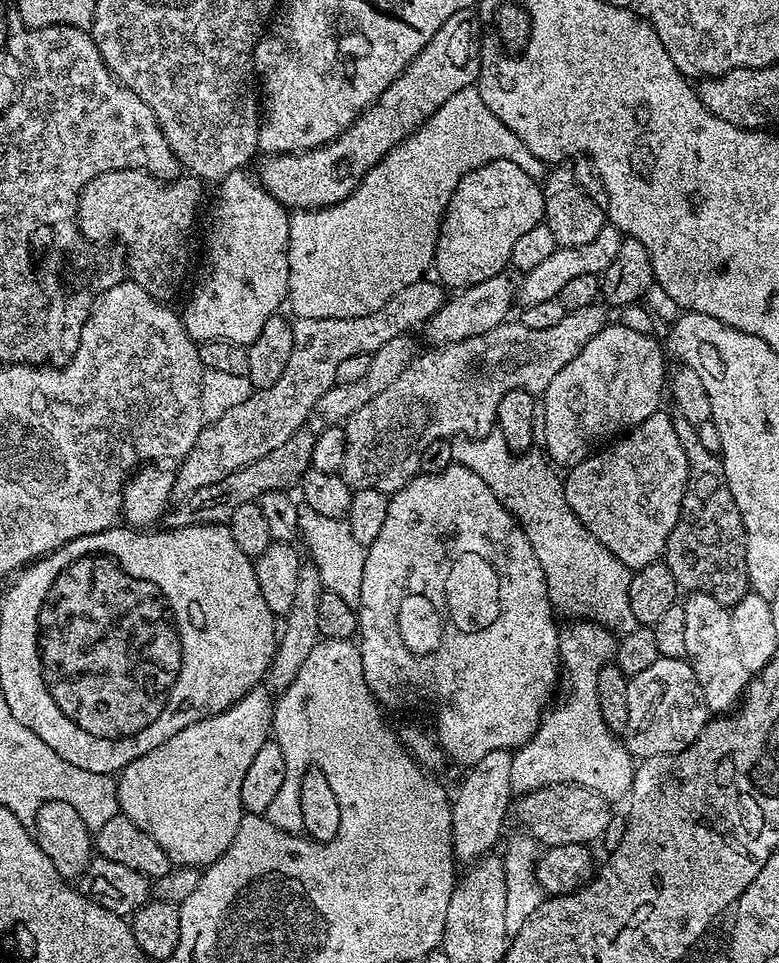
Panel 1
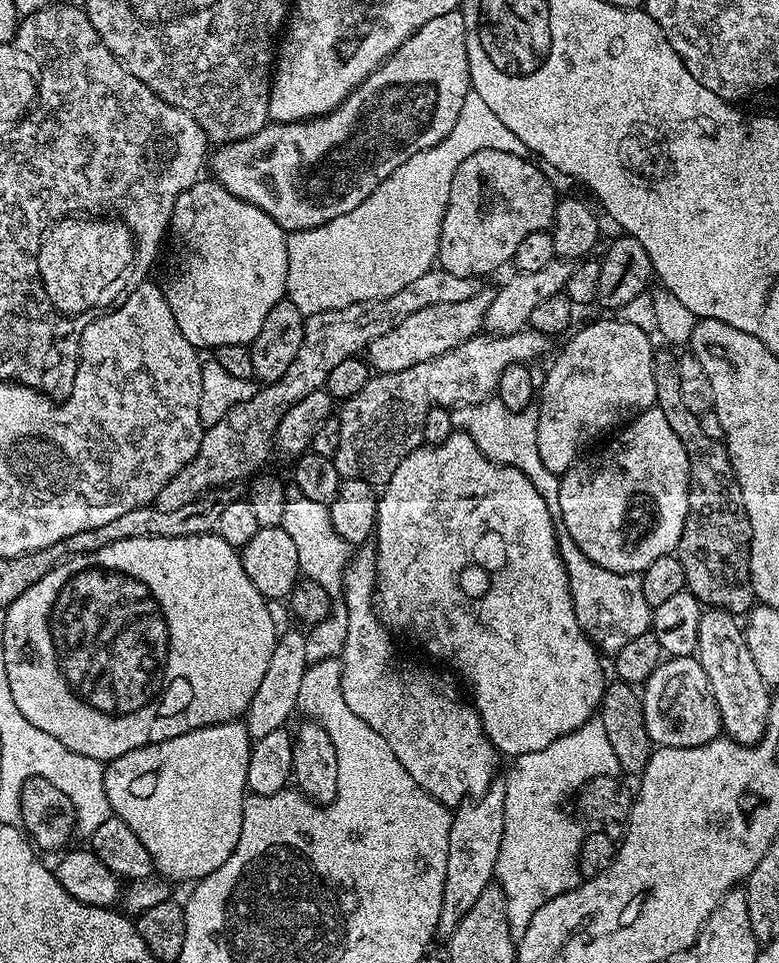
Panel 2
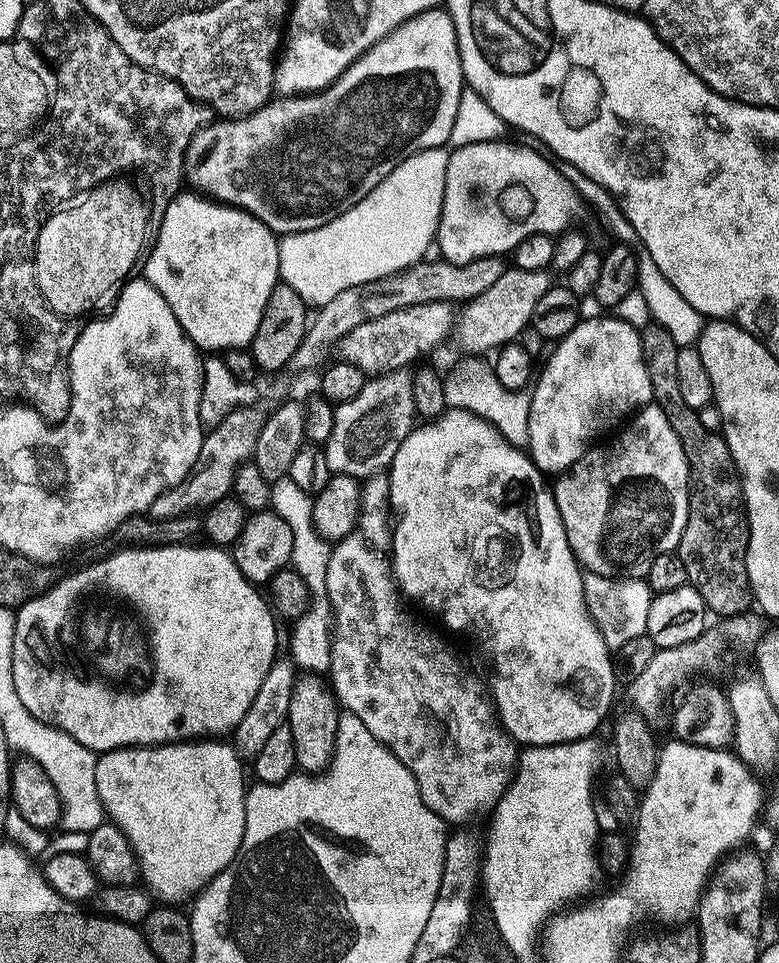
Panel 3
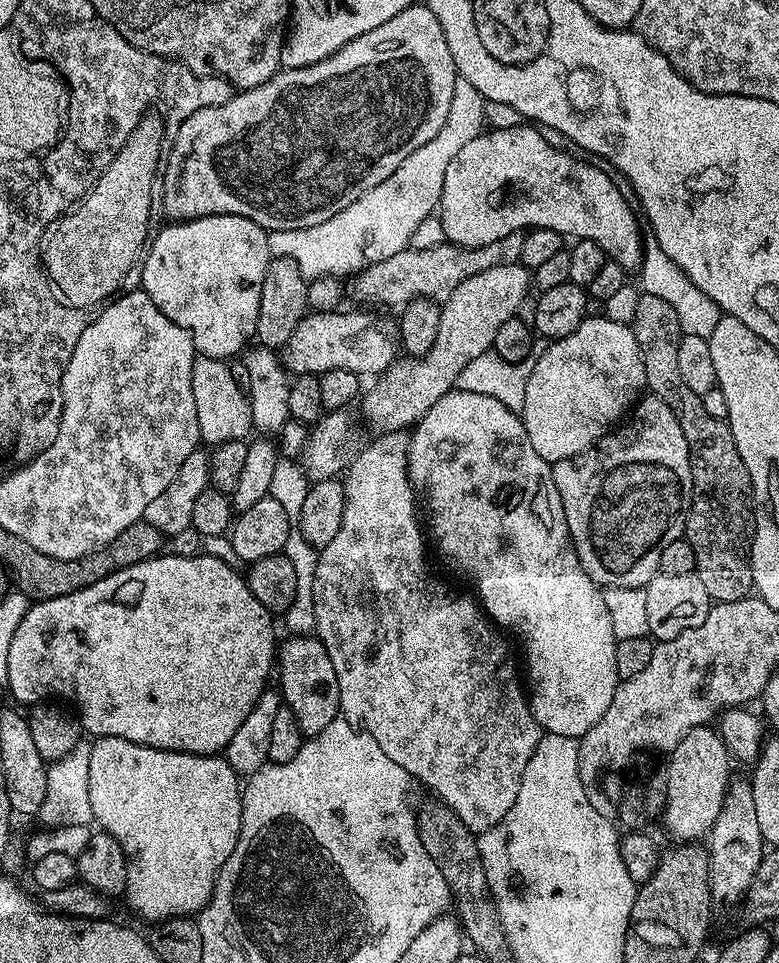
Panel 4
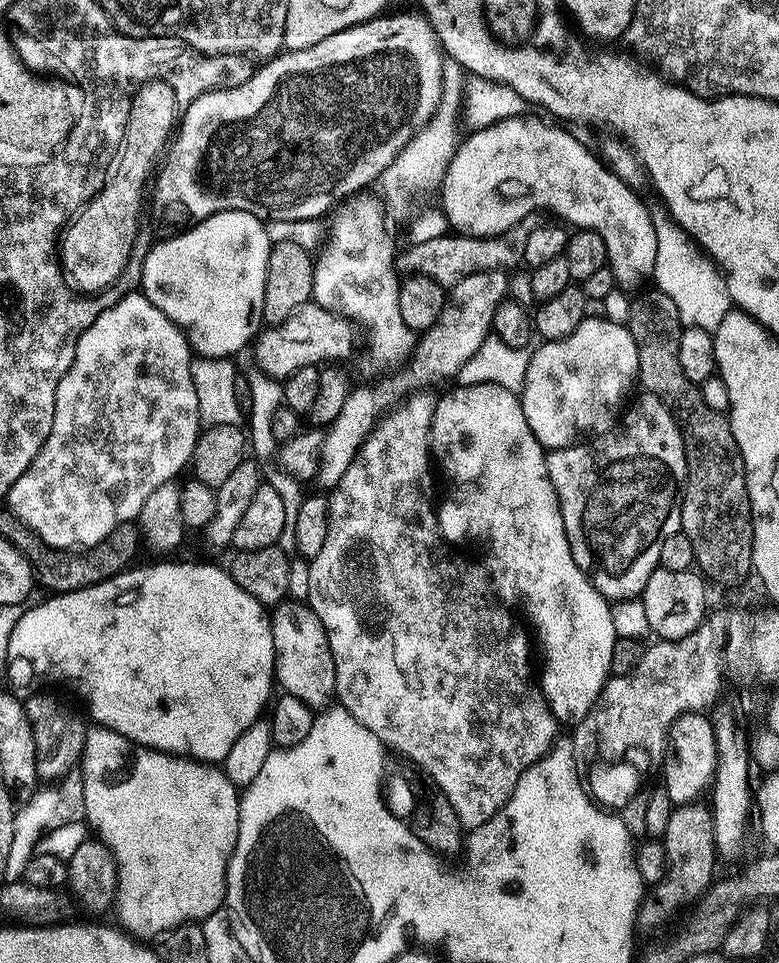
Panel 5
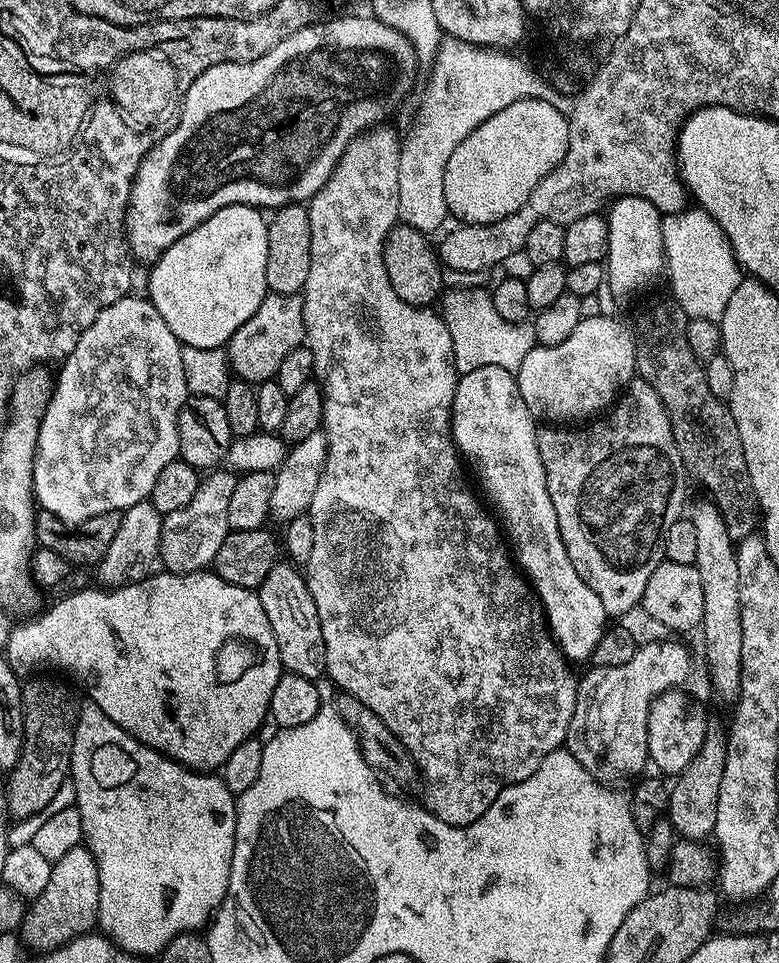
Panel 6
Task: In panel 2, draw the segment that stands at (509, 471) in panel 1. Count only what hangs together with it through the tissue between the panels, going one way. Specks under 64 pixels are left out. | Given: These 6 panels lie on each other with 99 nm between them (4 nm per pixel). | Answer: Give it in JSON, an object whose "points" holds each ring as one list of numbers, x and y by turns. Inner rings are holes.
{"points":[[499,398,483,400,481,404,456,406,451,409,453,429,467,432,470,438,486,454,488,459,520,470,534,484,534,488,542,495,548,508,558,509,558,490,560,476,547,470,542,465,542,456,538,452,538,414,539,407,532,405,522,411,512,411],[567,536,559,539,558,547,567,570,575,616,589,640,601,653,614,656,630,640,649,631,652,609,643,597,642,582,638,574,614,572,598,567]]}

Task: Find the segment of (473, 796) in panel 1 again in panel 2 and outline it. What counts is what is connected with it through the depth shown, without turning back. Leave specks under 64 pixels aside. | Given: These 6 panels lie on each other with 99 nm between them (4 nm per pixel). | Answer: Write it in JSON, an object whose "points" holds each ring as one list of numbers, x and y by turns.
{"points":[[496,780,483,795,465,800,451,813,452,825,448,828,448,844,446,840,446,847,442,852,444,893,437,933,452,933,459,920,474,906,474,902,478,901,478,896,493,883,506,822,506,798,507,787]]}

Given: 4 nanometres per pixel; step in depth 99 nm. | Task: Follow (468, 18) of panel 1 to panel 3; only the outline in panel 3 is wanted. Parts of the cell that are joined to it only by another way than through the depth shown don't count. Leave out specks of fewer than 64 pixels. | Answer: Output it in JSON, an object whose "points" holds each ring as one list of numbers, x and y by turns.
{"points":[[443,7,431,8,398,25,389,36,382,38,364,51,339,78,327,87,307,94,284,94,279,98,269,100,256,112,249,112,239,118,220,118,217,119,217,124,215,122,205,124,200,131,192,135,192,140,188,143,188,149,184,154,183,175,186,177,187,183,189,180,193,184,189,185,197,193,221,204,249,212,251,216,262,221,271,232,287,234,314,230,318,226,338,218,338,214,350,210,350,206,362,202,362,198,366,198,366,194,370,194,370,190,374,190,374,186,378,186,378,182,387,178,390,170,394,170,394,166,398,166,406,158,427,148,445,147,454,126,454,114,458,114,458,102,465,90,466,81,456,41,454,22]]}

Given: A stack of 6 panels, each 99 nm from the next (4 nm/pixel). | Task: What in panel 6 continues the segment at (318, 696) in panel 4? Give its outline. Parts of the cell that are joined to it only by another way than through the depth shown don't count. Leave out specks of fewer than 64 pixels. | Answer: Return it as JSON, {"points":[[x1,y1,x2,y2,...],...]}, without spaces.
{"points":[[277,562,260,583,258,595,262,610,266,610,266,618,270,618,270,630,274,630,278,642,283,671,319,681,326,672,326,642,318,622,318,606,314,606,314,598,310,598,308,582,301,569,292,562,285,563]]}

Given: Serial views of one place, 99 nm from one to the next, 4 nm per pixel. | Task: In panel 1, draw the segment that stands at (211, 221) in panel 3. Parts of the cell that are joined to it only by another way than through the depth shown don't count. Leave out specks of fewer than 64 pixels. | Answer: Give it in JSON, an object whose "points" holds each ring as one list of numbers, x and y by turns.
{"points":[[241,170,226,174,226,178,219,181,218,188,220,193,216,196,216,205,212,208,212,229,208,232,208,249,204,252,204,277,200,280,200,285,192,292,192,297,188,300,188,305,182,311,182,319,184,328,193,341,201,340,229,340,230,342,238,342,245,346,254,342,254,338,258,338,258,334,262,330,262,326,266,326,266,322,271,316,277,315,280,303,285,303,288,296,288,222,289,213,284,205,280,204,272,197,263,186,255,179,252,180,247,176,247,171]]}

